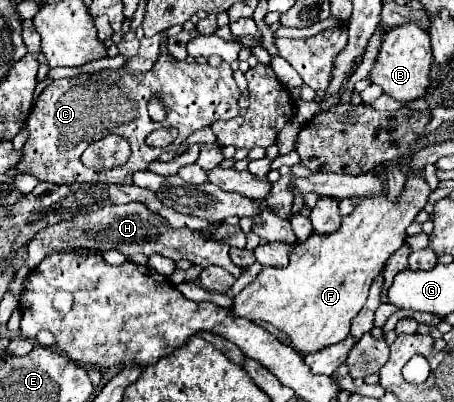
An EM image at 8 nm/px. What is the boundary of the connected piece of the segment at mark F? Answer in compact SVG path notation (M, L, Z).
M408 178L398 204L390 202L384 194L374 198L364 198L354 208L352 214L342 218L342 226L334 234L328 234L328 236L310 234L306 242L298 244L292 250L290 264L286 268L264 266L262 272L256 276L256 280L250 282L240 294L234 296L234 304L232 308L228 308L230 314L238 318L246 318L250 322L272 324L276 330L284 332L290 338L292 348L300 354L312 354L330 344L344 340L350 332L352 318L362 310L366 302L372 280L382 272L384 262L400 248L400 244L404 244L406 228L414 222L416 214L426 206L428 194L430 194L430 188L426 180Z

